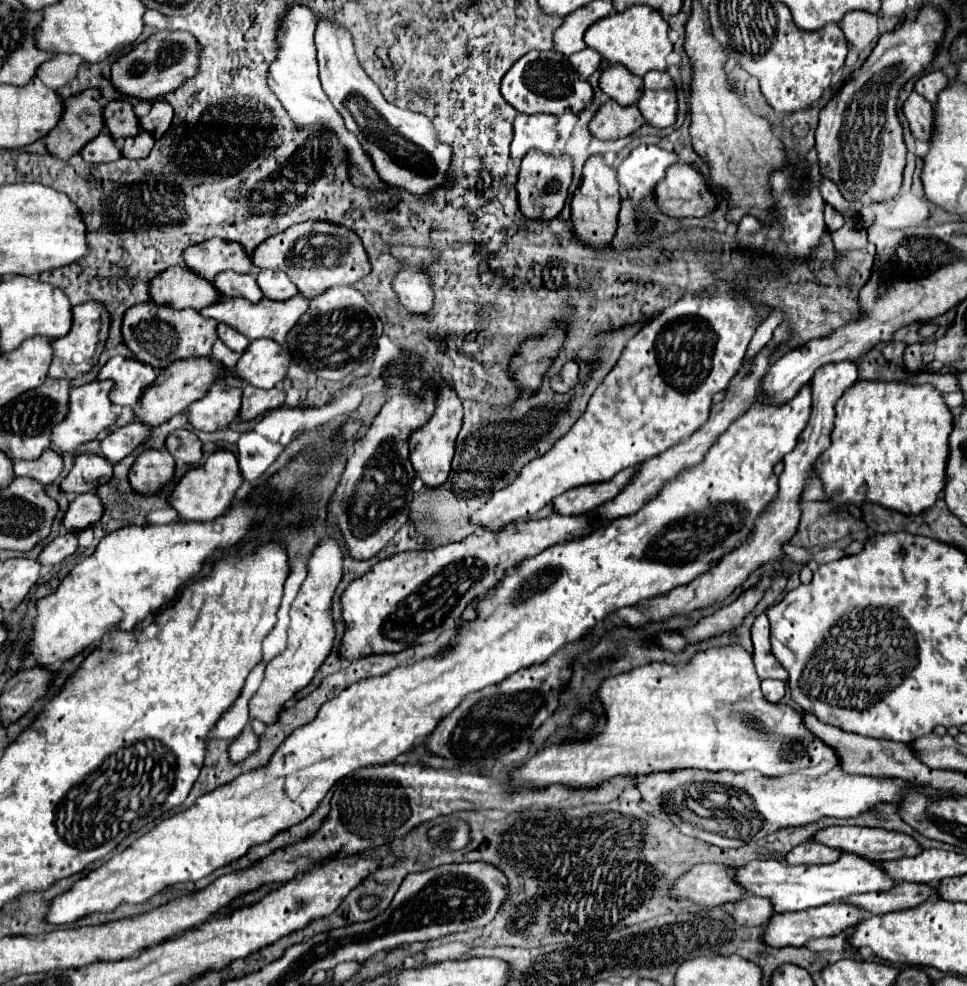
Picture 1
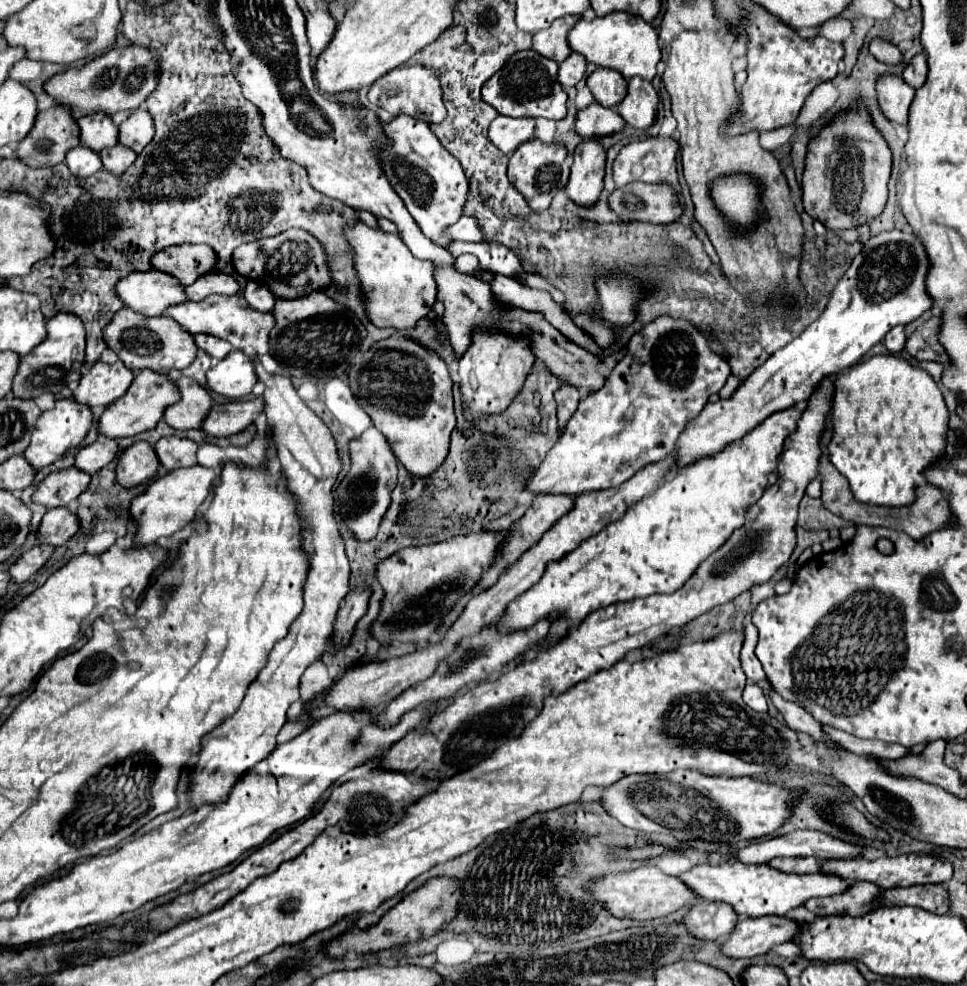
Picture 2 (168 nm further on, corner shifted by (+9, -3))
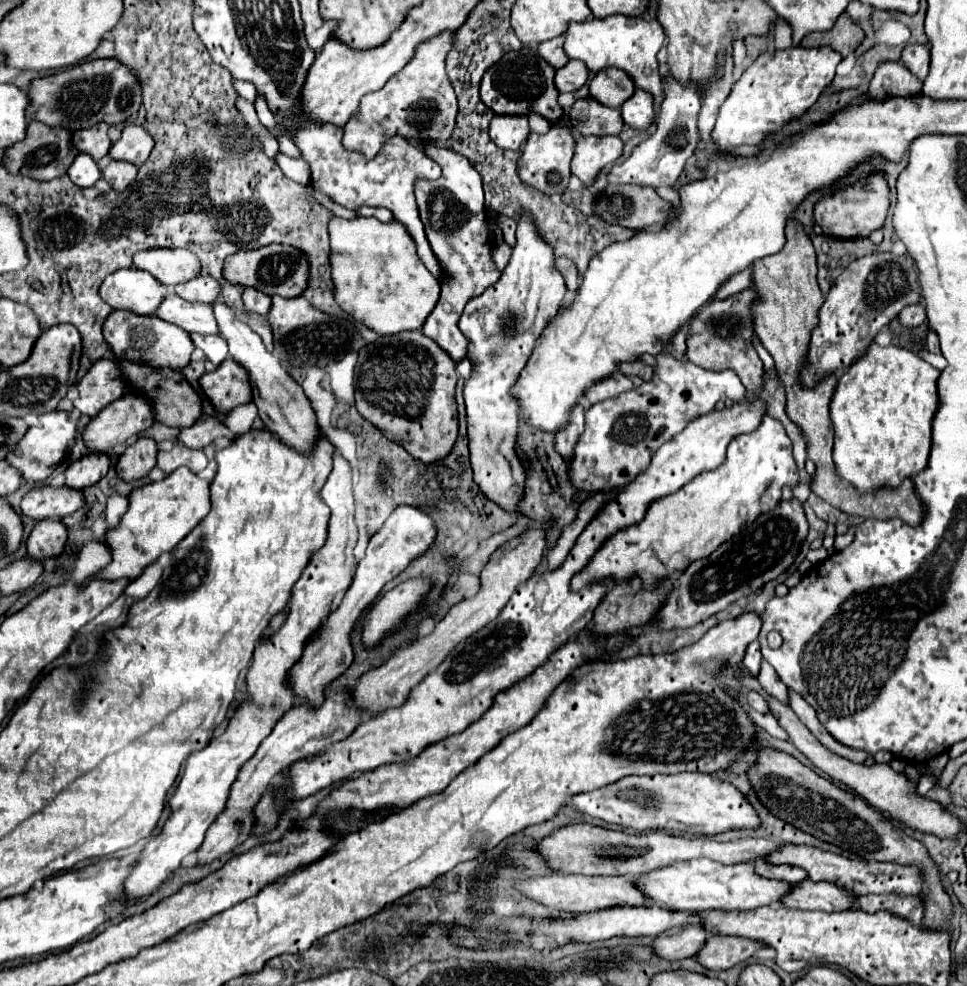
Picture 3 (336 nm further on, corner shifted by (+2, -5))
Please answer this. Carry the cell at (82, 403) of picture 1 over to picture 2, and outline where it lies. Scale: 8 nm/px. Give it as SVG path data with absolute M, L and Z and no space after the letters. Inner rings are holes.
M70 398L68 400L58 400L52 410L46 410L38 416L38 420L34 424L34 430L32 430L32 440L30 440L30 444L28 444L28 448L24 450L22 456L28 460L28 464L34 470L50 466L58 458L62 458L68 450L76 448L84 440L84 436L88 434L90 426L92 426L90 408L86 408L84 404L78 404Z

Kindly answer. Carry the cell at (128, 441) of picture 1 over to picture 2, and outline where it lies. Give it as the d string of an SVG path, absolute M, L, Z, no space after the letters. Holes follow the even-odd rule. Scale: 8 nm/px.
M102 438L90 446L80 448L74 466L86 474L96 474L100 468L106 466L106 462L110 464L114 460L116 452L118 452L118 442L110 438Z

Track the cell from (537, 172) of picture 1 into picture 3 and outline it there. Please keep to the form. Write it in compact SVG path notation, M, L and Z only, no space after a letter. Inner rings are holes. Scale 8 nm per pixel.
M551 126L551 130L547 134L535 134L531 132L529 134L529 140L521 152L521 158L519 158L519 164L517 164L517 172L519 172L519 178L543 192L545 196L553 196L553 194L563 194L567 184L569 184L569 178L571 178L571 158L573 158L573 152L575 152L575 140L571 136L571 130L569 128L563 128L563 126Z

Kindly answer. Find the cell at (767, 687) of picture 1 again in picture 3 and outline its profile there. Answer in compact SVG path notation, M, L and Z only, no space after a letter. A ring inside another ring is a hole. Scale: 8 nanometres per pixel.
M755 690L747 692L747 702L749 702L749 706L751 706L753 710L757 710L757 712L761 712L761 714L767 714L767 712L769 712L767 700L765 700L759 692L755 692Z

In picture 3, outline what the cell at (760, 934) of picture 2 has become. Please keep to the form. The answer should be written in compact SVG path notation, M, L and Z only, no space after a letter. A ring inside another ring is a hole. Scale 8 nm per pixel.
M709 938L697 958L709 970L729 970L761 948L761 942L749 942L749 938Z

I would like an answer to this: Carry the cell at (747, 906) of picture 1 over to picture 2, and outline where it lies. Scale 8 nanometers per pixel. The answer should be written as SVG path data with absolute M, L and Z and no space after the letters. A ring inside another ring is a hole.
M704 900L696 902L682 920L688 934L700 940L718 940L724 936L724 930L730 934L730 928L736 922L738 916L730 912L728 904L714 904Z

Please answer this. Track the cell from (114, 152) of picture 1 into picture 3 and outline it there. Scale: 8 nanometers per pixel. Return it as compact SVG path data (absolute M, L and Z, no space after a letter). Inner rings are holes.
M79 154L79 156L75 158L75 162L71 164L71 168L67 170L67 174L69 174L69 178L71 178L77 186L81 186L81 188L89 188L89 186L93 186L93 184L101 178L99 166L97 166L95 160L89 158L87 154Z

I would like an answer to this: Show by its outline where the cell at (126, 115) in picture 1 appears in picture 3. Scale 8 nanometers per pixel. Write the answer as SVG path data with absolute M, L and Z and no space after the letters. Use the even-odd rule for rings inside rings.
M105 122L91 126L91 128L77 130L73 134L73 144L79 152L89 154L93 160L101 160L111 150L111 140L107 136L107 130L109 130L109 124Z

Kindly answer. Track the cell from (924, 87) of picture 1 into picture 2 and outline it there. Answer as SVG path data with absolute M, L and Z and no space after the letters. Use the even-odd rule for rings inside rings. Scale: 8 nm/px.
M916 54L904 68L902 78L912 86L912 88L920 88L926 82L926 74L928 74L928 64L926 64L926 56L924 54Z

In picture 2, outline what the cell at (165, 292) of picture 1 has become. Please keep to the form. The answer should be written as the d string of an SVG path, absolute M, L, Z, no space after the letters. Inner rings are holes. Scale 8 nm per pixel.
M158 270L130 272L116 284L116 296L142 316L160 316L166 306L186 300L184 286Z

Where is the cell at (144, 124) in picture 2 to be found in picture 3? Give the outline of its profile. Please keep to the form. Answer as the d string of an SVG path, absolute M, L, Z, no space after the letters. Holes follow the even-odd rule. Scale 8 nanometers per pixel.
M129 124L123 128L121 138L111 146L109 158L125 160L139 168L149 158L153 146L155 146L153 136L149 136L149 132L145 132L143 126Z

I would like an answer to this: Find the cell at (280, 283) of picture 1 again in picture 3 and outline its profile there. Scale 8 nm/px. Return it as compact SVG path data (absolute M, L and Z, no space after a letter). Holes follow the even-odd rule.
M249 286L243 292L243 304L251 312L267 316L269 314L269 306L271 306L271 296L261 294L261 290L253 290L253 286Z

